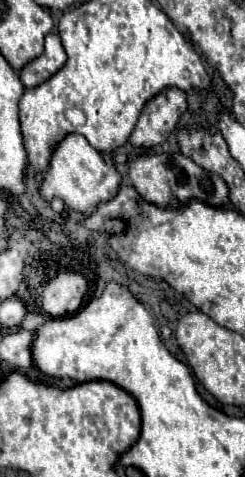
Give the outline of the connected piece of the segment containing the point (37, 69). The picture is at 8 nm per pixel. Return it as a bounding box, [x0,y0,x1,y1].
[21,34,67,88]

